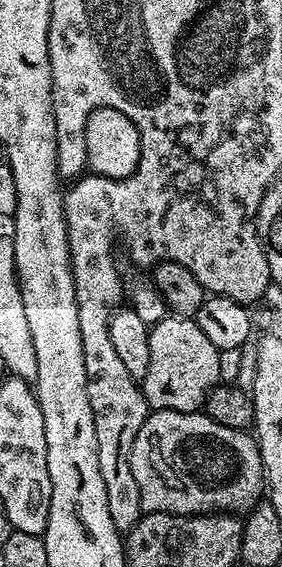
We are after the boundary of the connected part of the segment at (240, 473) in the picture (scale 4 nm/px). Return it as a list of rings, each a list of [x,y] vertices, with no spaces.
[[[155,410],[143,420],[135,448],[131,452],[131,468],[135,484],[139,484],[141,508],[145,514],[223,514],[249,512],[262,501],[266,489],[265,469],[256,441],[244,430],[232,430],[216,423],[205,412],[175,412]]]

